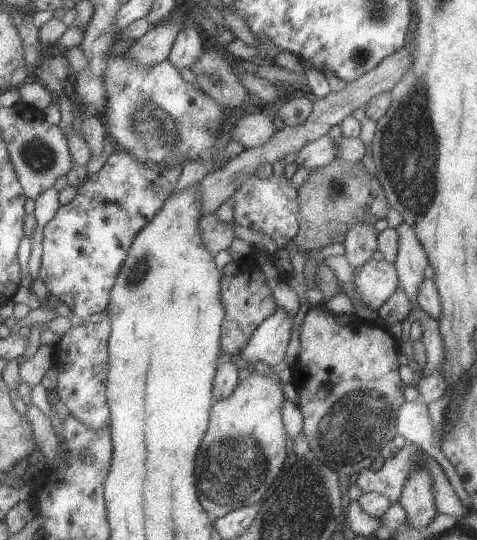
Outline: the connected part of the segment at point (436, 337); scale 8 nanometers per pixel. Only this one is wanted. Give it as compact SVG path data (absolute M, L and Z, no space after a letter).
M418 304L412 308L408 319L411 323L420 323L420 327L422 327L423 338L421 340L424 342L428 357L428 363L426 363L422 375L429 376L440 369L444 363L442 361L444 359L444 345L442 345L442 335L438 329L438 322L424 313Z

